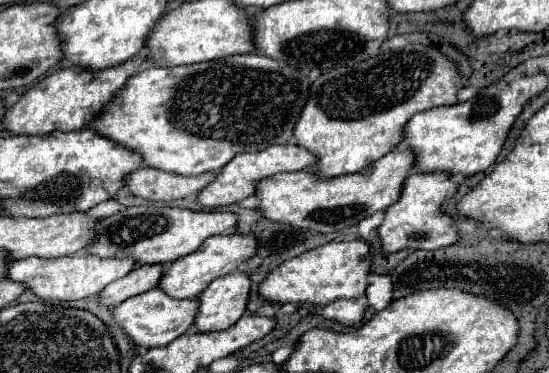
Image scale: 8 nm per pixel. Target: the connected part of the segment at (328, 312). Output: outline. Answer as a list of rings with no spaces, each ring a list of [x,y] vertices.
[[[341,241],[327,243],[319,249],[311,249],[293,261],[273,269],[265,281],[261,281],[257,295],[281,305],[311,305],[311,313],[323,315],[323,319],[335,321],[345,327],[359,325],[367,309],[367,277],[369,277],[369,245],[365,241]]]

